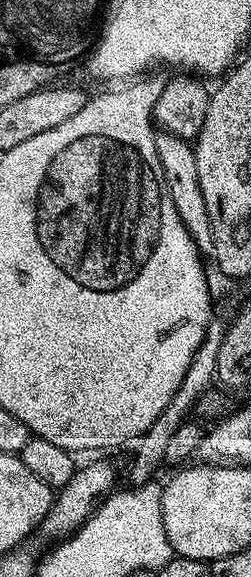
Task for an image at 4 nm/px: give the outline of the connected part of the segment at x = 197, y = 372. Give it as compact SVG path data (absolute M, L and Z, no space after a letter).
M220 317L213 318L212 322L208 324L206 337L202 341L202 345L198 345L198 353L194 353L194 361L190 361L190 369L186 369L186 377L182 377L182 385L178 385L178 393L174 393L174 397L170 397L170 405L166 405L166 409L162 409L162 413L158 413L154 425L150 425L150 429L146 429L146 433L142 433L140 438L135 440L136 456L132 459L132 468L128 471L129 481L127 481L132 487L146 486L157 478L155 476L156 467L165 466L166 463L167 443L171 441L176 430L189 418L196 402L217 382L218 349L222 345L225 326L225 320L220 320Z

